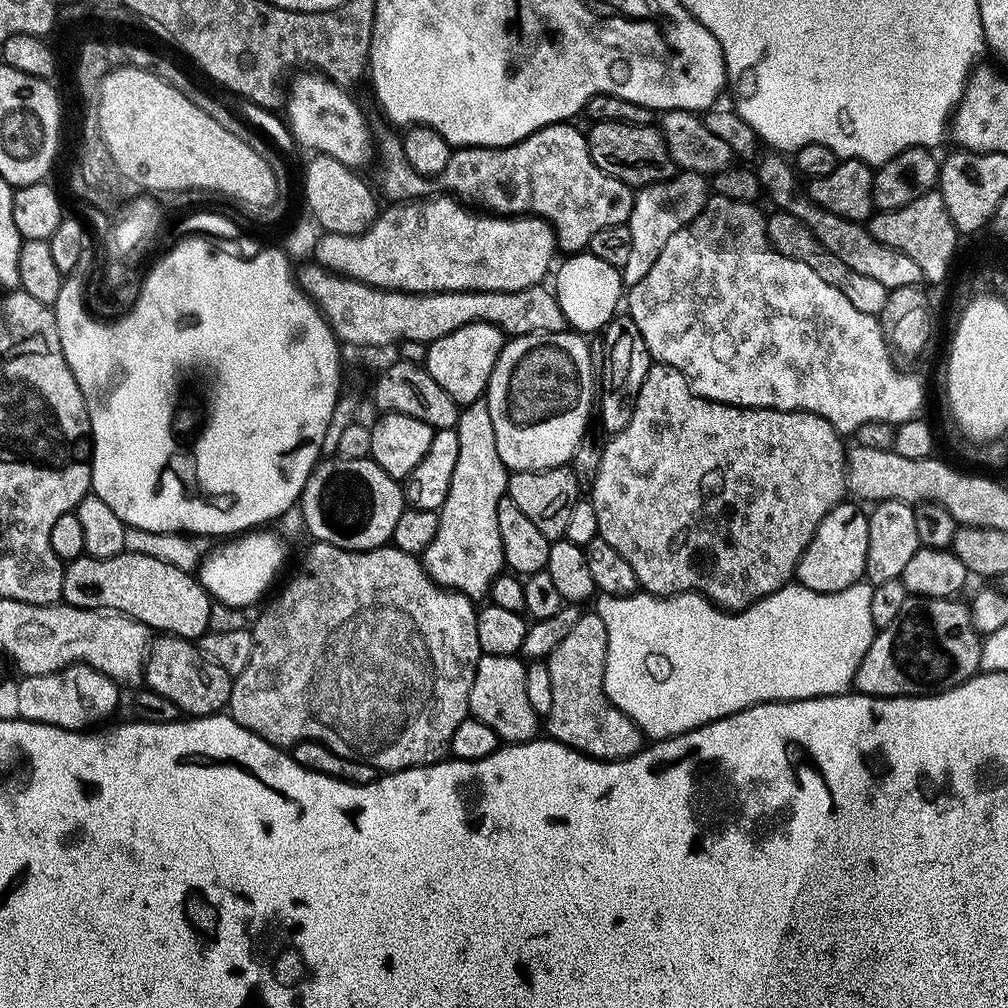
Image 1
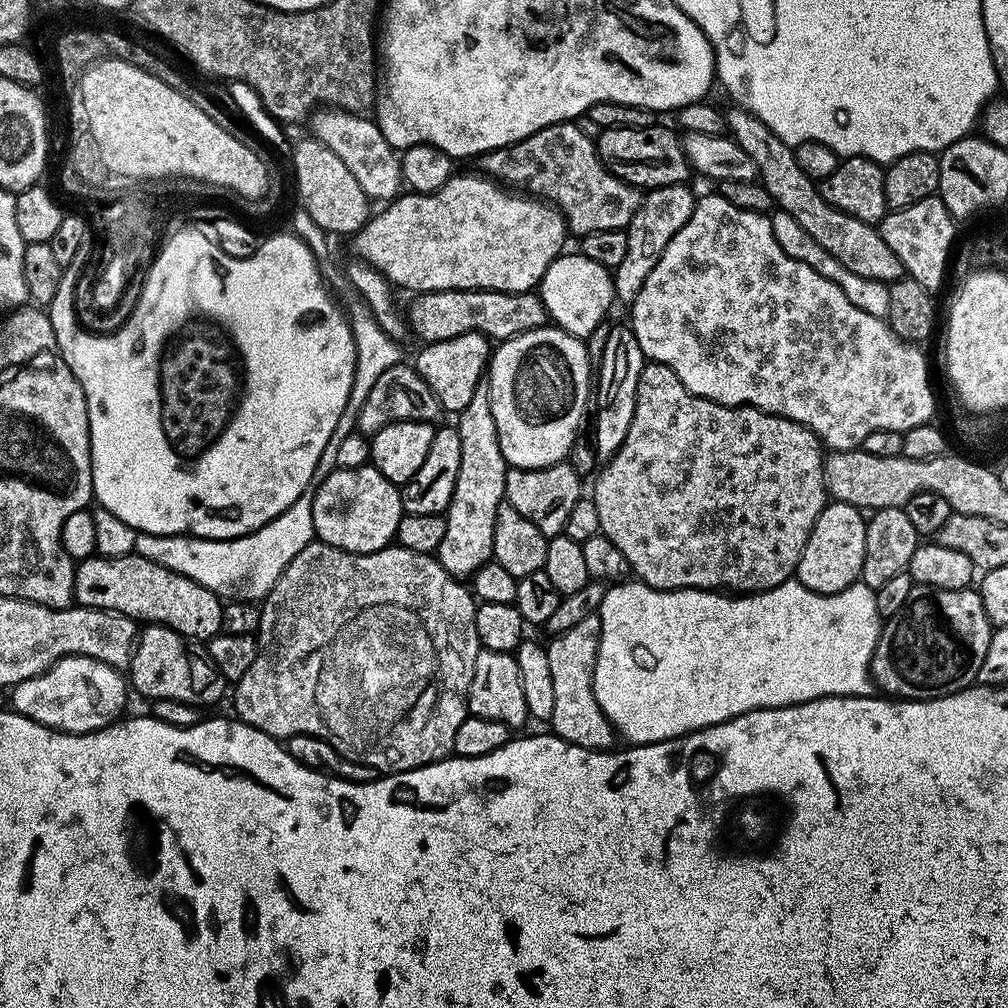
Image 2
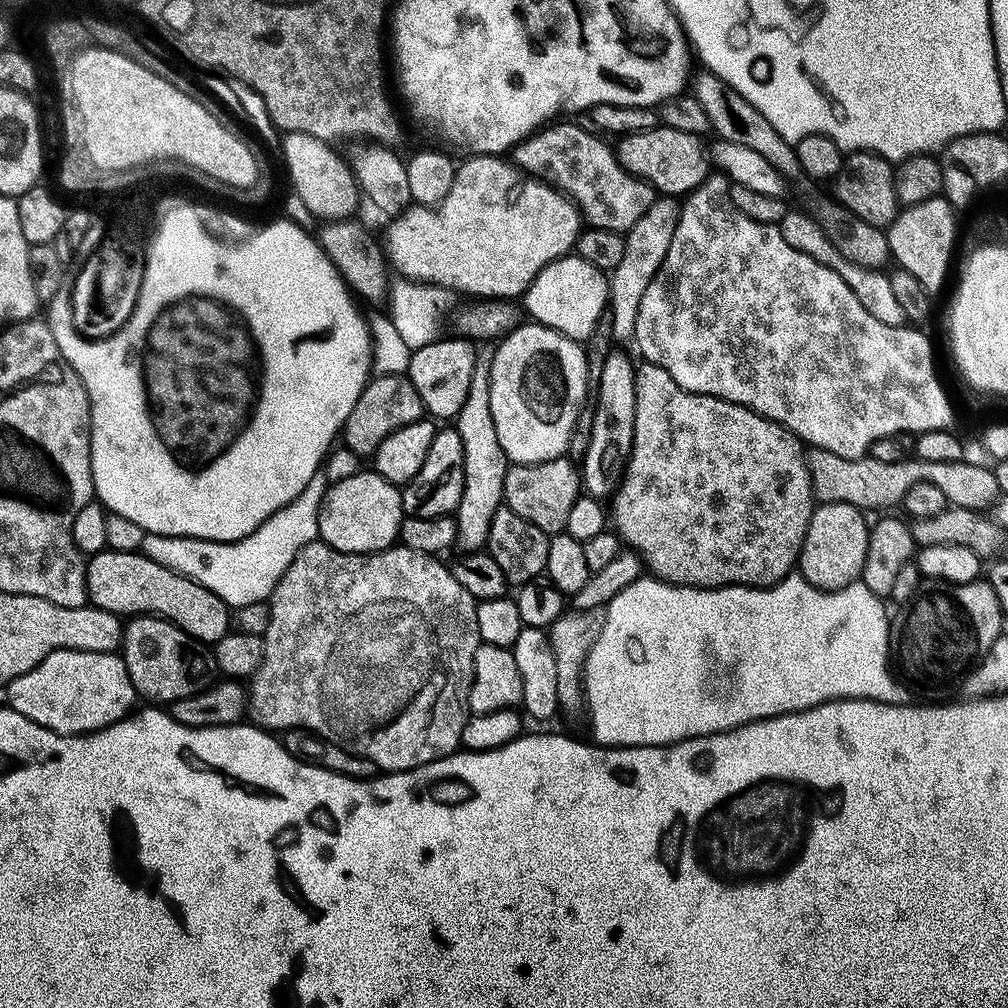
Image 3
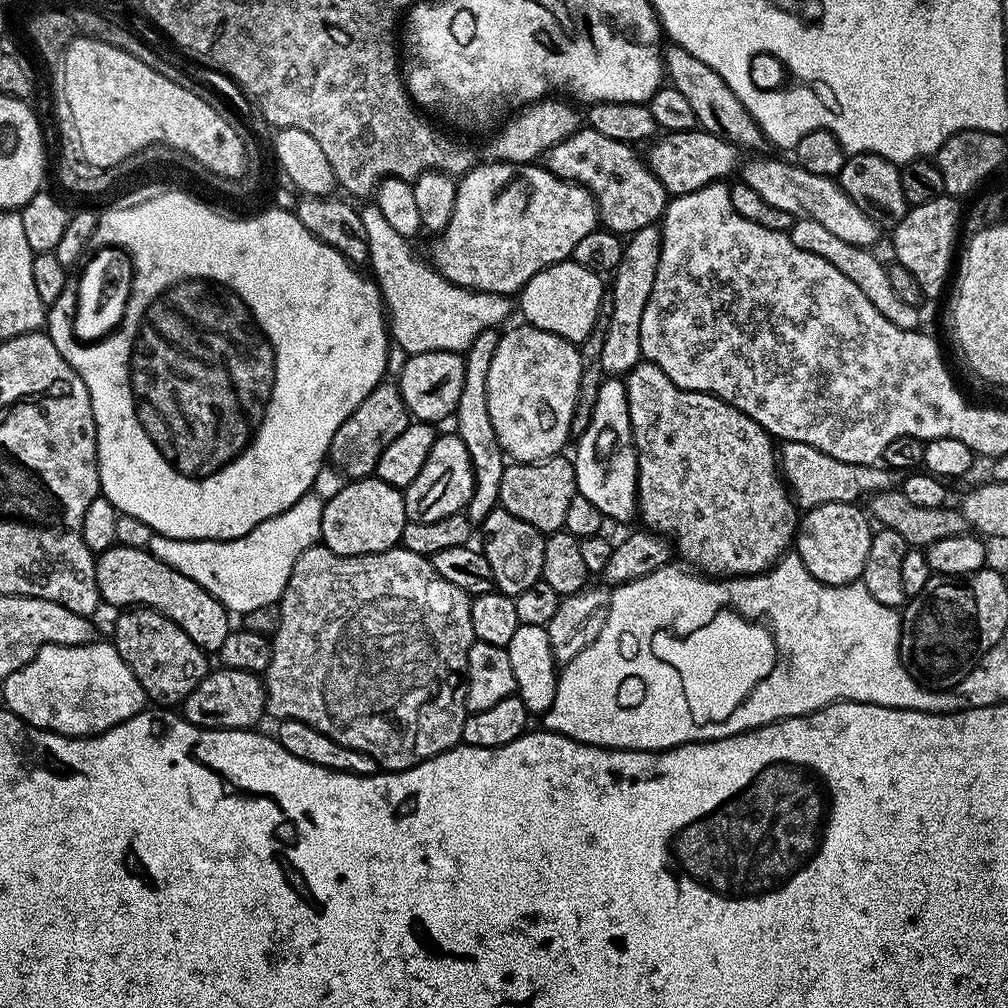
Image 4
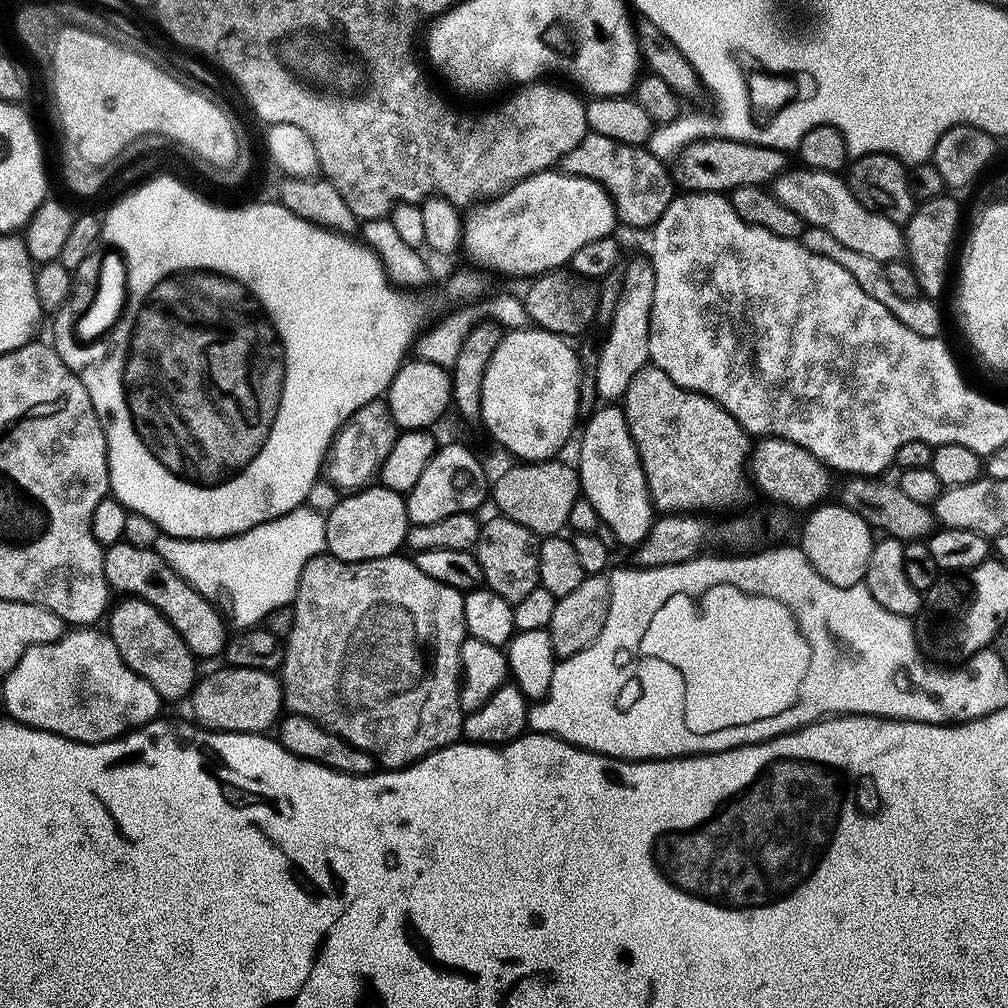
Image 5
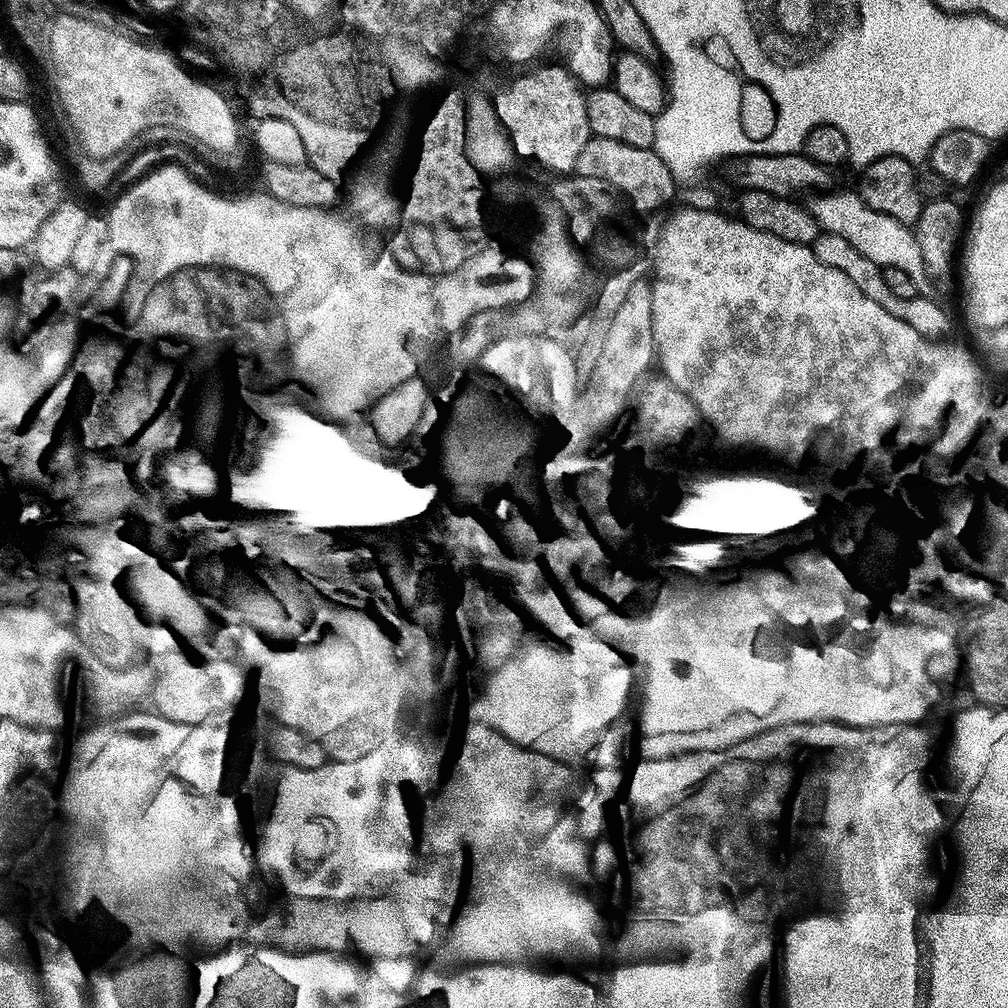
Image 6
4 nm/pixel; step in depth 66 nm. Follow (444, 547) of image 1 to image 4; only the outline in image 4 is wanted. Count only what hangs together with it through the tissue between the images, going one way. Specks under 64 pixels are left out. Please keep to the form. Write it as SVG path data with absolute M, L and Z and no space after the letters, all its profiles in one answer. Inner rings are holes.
M496 328L482 330L468 350L463 353L464 385L462 398L458 398L458 406L454 413L456 420L455 435L466 442L466 454L470 454L470 462L474 470L474 494L468 503L466 515L472 522L483 522L486 514L500 503L500 487L502 474L506 467L506 453L498 442L498 434L494 434L494 422L490 422L490 406L488 405L488 375L490 362L494 362L494 350L498 350L501 333Z

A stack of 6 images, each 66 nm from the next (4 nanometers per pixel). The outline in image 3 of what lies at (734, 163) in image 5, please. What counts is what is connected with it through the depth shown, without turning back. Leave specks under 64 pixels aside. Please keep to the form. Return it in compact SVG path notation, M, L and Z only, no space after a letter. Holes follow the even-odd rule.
M657 126L638 134L621 136L615 141L614 151L618 162L630 174L644 180L657 193L668 198L683 198L699 189L708 176L710 152L704 140L695 133Z

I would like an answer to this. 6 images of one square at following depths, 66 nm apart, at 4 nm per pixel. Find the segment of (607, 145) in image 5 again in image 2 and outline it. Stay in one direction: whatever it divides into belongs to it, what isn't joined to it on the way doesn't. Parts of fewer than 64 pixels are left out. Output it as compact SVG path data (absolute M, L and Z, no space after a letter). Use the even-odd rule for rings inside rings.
M576 122L551 124L517 144L485 152L478 164L489 177L504 176L503 183L509 189L523 190L555 206L573 237L579 238L594 230L627 229L632 215L641 207L641 193L619 180L604 165L593 137L588 137L578 125Z

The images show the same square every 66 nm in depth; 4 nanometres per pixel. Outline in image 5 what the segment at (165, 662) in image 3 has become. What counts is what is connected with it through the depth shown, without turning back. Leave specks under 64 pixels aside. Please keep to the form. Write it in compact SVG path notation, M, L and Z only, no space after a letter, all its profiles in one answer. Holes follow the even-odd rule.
M129 596L121 599L121 604L111 609L107 617L107 635L112 637L114 646L118 646L118 654L122 654L122 662L134 670L160 695L161 701L180 700L189 695L195 688L198 679L196 672L197 657L182 642L178 630L170 626L170 622L150 602L138 596ZM116 608L116 609L115 609ZM112 616L112 617L111 617Z

